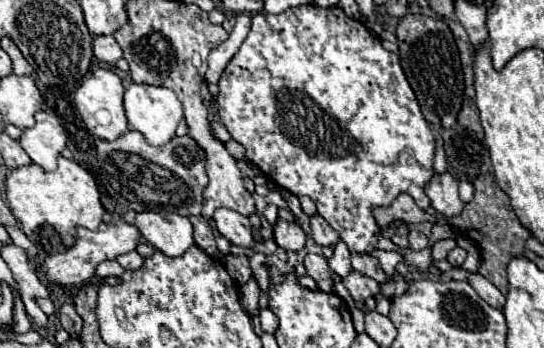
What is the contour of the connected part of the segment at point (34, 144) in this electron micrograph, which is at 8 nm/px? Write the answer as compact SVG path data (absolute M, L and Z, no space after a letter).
M39 111L35 113L35 125L25 129L19 143L33 163L41 165L45 171L57 169L57 157L65 149L67 135L61 127L57 115Z

